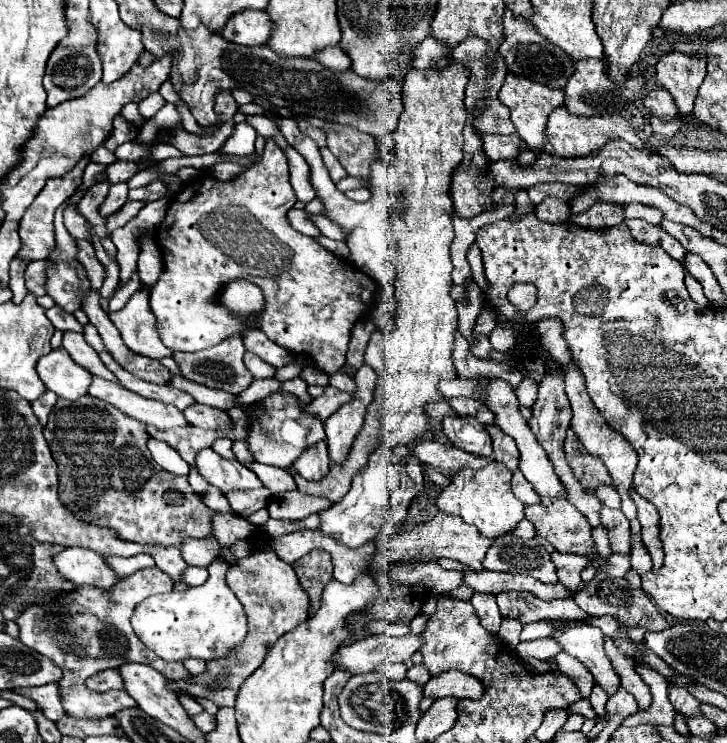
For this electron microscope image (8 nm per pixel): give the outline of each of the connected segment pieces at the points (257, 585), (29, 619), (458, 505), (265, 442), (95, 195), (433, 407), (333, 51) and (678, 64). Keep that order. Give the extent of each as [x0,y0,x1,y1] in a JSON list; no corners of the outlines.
[[168,549,310,707],[16,567,192,717],[438,459,524,537],[246,391,324,469],[76,181,110,237],[426,399,456,421],[312,47,350,72],[656,53,706,115]]

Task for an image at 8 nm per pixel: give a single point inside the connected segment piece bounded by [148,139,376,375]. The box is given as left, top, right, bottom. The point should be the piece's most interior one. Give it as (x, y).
(215, 231)

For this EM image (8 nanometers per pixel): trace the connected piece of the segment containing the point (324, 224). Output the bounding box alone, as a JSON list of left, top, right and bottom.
[308,215,346,241]

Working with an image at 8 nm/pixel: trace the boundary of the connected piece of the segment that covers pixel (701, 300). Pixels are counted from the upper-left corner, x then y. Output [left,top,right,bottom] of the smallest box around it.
[686,275,710,309]

